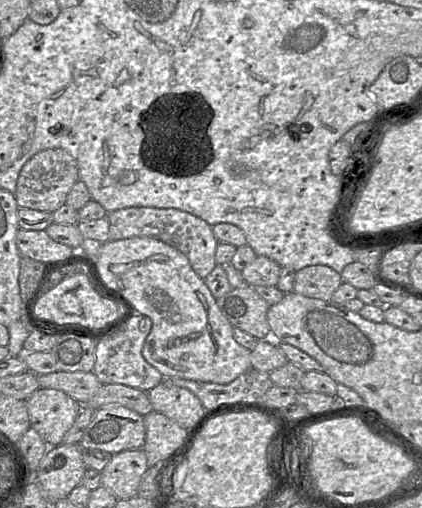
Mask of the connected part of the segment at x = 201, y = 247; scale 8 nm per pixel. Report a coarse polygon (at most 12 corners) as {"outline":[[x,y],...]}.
{"outline":[[176,208],[108,212],[109,239],[149,237],[183,253],[204,279],[219,241]]}

